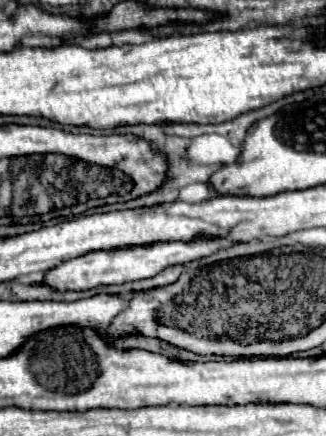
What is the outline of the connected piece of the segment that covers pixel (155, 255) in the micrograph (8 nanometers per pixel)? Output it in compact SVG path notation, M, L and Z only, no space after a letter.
M160 241L158 245L130 245L122 249L108 249L108 251L94 251L86 253L82 257L70 259L56 269L50 269L44 275L44 283L54 287L54 289L92 289L98 285L108 285L108 283L126 283L126 281L140 281L140 279L150 279L158 275L160 271L172 267L172 265L182 265L190 263L194 259L208 257L220 249L226 249L234 245L232 241Z

